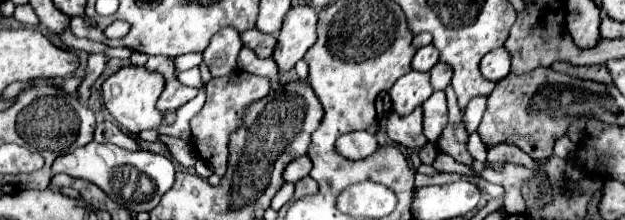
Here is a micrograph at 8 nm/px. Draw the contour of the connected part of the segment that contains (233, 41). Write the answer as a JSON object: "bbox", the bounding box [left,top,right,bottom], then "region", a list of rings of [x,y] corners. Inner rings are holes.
{"bbox":[204,28,242,76],"region":[[[222,28],[216,32],[204,50],[204,64],[212,76],[226,76],[236,72],[236,58],[242,48],[240,34],[234,28]]]}

